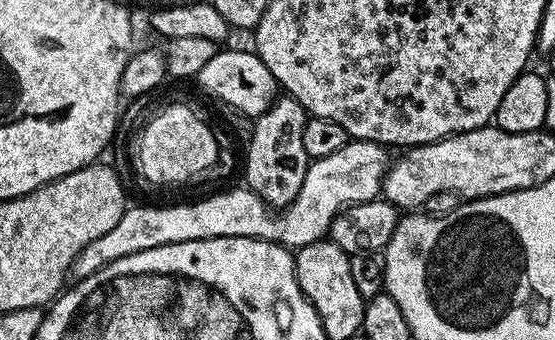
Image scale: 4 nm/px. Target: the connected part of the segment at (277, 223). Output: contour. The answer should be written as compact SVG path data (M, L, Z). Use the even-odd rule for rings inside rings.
M350 140L339 152L323 156L323 160L310 161L303 176L303 188L299 196L281 209L273 209L254 190L225 190L198 202L181 202L178 206L133 206L123 212L119 224L111 232L91 240L79 256L75 256L71 271L80 280L99 272L107 264L147 248L159 248L163 244L175 244L204 238L262 238L265 242L277 242L286 248L300 248L312 242L322 241L328 235L329 226L337 213L347 206L370 202L381 194L381 182L391 165L391 157L380 142Z

